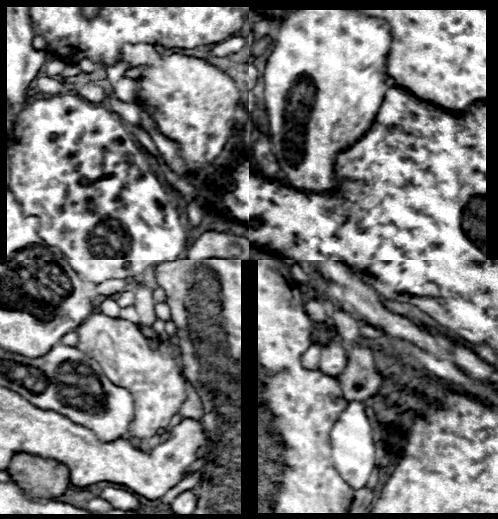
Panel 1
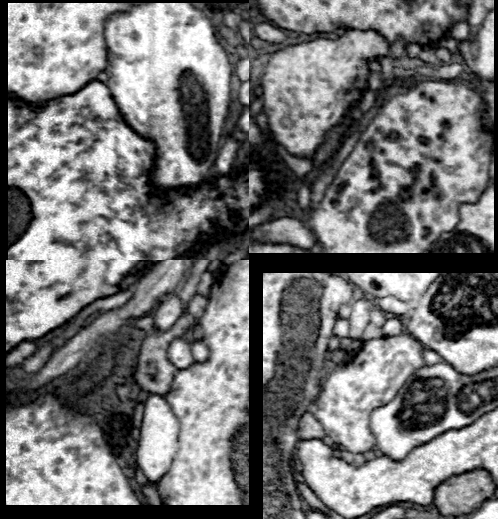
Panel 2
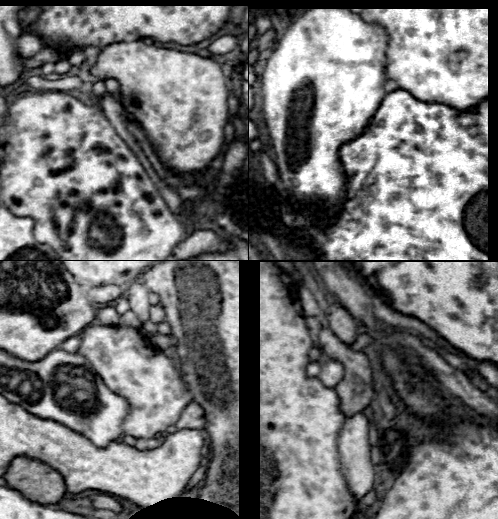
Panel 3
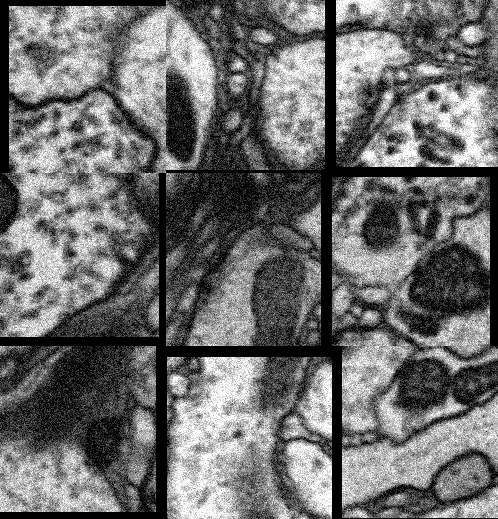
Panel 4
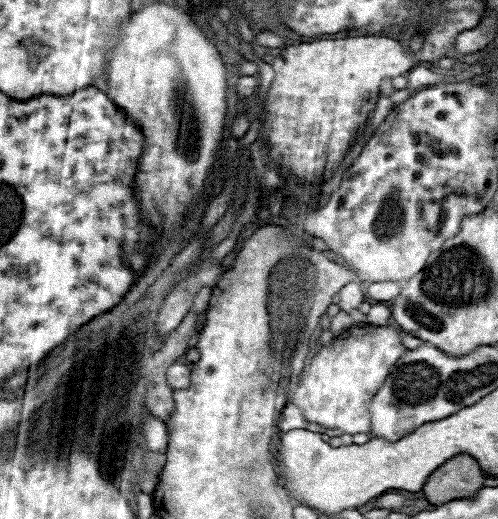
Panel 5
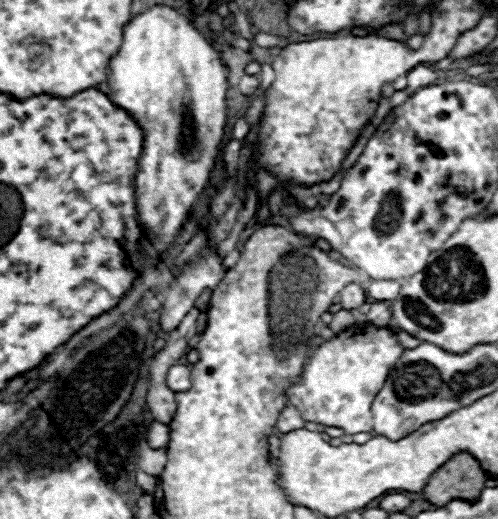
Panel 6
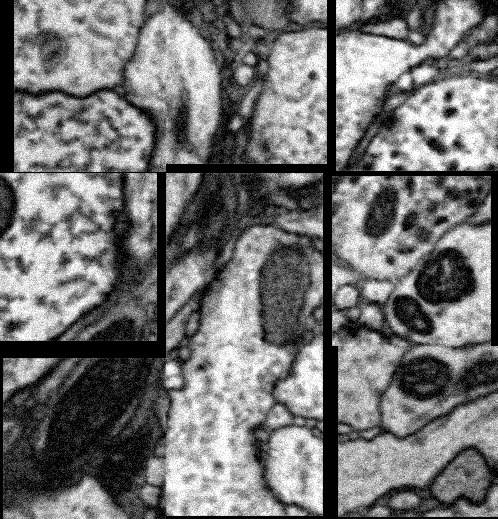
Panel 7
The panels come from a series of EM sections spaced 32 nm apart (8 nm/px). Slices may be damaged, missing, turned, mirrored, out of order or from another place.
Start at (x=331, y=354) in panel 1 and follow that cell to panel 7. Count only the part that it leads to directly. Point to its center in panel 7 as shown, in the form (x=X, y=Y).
(x=169, y=376)

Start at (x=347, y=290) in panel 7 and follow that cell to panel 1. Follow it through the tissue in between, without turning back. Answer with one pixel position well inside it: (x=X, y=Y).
(x=143, y=302)

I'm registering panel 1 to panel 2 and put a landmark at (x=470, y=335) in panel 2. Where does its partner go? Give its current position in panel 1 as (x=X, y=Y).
(x=31, y=316)

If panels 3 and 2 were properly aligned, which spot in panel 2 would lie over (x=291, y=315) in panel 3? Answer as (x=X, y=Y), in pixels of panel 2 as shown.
(x=221, y=298)

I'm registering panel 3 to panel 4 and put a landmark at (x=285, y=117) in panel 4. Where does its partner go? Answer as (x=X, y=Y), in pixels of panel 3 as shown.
(x=202, y=126)

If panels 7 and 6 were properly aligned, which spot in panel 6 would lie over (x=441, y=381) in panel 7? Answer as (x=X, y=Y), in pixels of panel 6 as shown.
(x=435, y=383)

